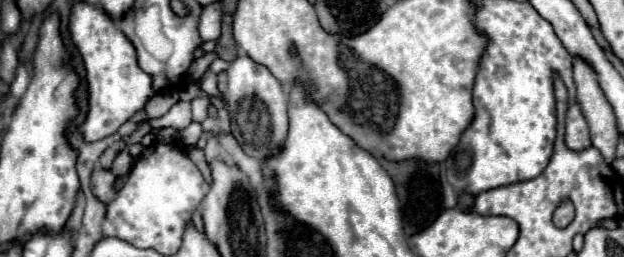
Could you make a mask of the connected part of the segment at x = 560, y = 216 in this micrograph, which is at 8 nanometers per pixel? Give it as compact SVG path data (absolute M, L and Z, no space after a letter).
M563 199L561 205L555 209L553 213L553 223L557 227L567 227L575 217L575 209L573 209L573 203L569 199Z

